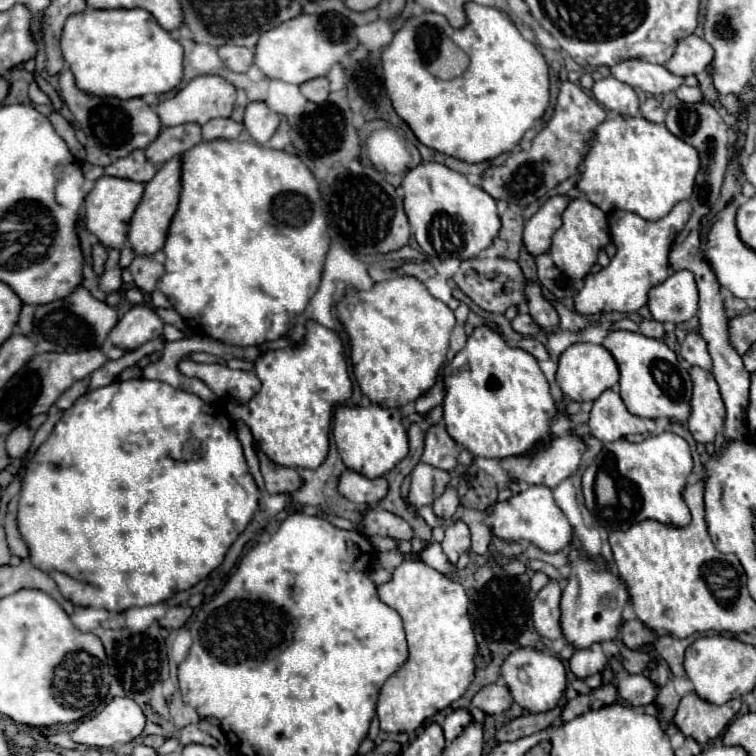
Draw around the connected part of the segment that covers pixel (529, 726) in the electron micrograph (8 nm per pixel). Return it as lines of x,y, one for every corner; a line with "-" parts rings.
554,708
550,712
544,712
544,714
526,714
526,716
520,716
508,724
504,724
502,728
498,728
494,740
498,744
502,742
514,742
522,736
530,736
530,734
536,734
548,726
552,726
554,722
558,722
560,718
560,708

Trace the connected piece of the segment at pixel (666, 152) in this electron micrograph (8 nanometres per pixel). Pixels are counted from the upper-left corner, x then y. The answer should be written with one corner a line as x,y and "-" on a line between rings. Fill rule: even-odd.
612,116
594,128
590,150
578,168
578,190
602,212
620,208
644,220
658,220
674,204
690,198
698,170
698,152
676,138
664,124
648,122
642,116

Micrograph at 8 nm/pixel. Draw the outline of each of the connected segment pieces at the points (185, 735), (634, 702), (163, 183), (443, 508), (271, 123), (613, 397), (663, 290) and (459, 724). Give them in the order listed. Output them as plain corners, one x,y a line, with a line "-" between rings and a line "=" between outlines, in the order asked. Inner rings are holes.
188,724
186,728
182,728
182,732
180,732
180,742
182,742
184,746
188,746
188,744
218,746
216,738
212,738
212,736
210,736
210,734
206,734
206,732
202,732
196,724
=
612,670
612,684
630,706
646,706
654,702
658,688
642,674
626,674
=
174,156
172,160
164,162
160,166
160,170
156,172
156,176
146,184
142,202
138,204
138,208
130,220
130,232
128,232
128,244
134,248
136,254
152,256
154,252
164,248
168,226
172,222
172,216
178,210
178,200
180,200
180,188
182,188
180,166
182,166
182,158
=
448,486
448,490
446,490
440,498
436,498
436,500
434,500
432,508
434,508
434,514
436,514
438,518
450,520
450,518
454,516
454,512
456,512
458,504
460,504
460,500
458,500
456,490
454,490
452,486
=
250,102
246,106
244,128
250,132
254,142
266,144
280,124
280,116
274,114
264,102
=
606,390
598,400
594,400
588,426
594,438
600,442
612,442
630,434
654,434
656,422
630,414
620,394
=
680,270
674,272
666,282
662,282
660,286
654,286
648,292
648,308
652,312
652,318
658,322
686,322
692,316
698,314
698,288
694,282
694,274
690,274
688,270
=
460,708
460,710
452,710
452,712
446,716
444,726
442,726
446,742
452,742
458,734
462,734
462,728
466,728
470,722
472,722
472,716
470,716
468,710
462,710
462,708

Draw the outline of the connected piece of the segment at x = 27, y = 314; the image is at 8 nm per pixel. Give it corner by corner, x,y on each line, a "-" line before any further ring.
24,304
22,306
22,314
20,314
20,320
18,320
18,328
22,330
22,334
30,336
30,326
32,326
32,320
34,320
34,308

